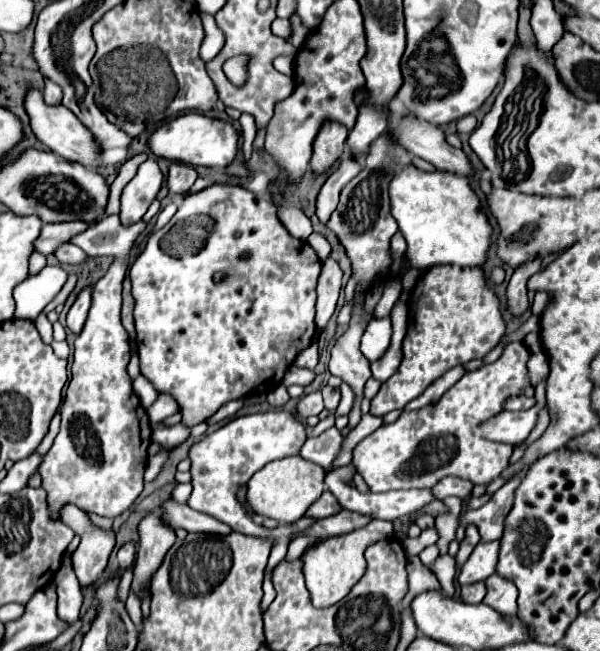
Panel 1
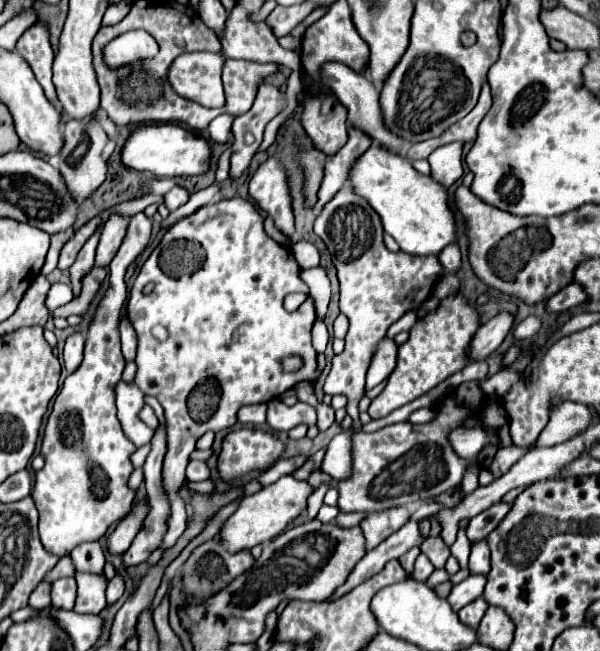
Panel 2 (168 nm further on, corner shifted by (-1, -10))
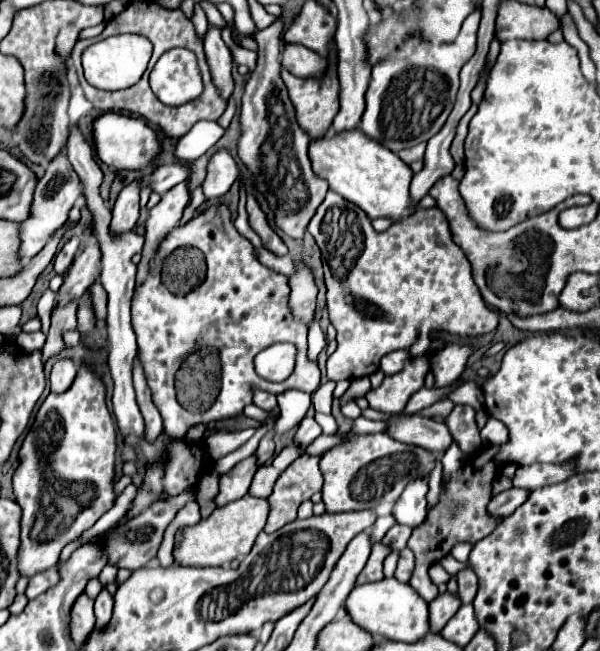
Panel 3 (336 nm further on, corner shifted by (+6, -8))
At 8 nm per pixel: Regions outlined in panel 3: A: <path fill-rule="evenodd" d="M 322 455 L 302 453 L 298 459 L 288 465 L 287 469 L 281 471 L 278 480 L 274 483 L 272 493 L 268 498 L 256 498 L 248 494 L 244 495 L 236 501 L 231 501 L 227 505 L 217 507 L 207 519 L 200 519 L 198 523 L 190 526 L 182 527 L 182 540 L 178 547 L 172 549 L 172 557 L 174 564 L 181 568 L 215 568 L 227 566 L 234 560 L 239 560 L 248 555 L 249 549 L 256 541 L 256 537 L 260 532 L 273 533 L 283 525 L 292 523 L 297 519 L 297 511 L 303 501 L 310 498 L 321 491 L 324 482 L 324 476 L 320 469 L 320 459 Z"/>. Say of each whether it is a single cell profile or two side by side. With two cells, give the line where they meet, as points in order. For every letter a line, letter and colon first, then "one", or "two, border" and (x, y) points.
A: two, border (267, 498), (268, 512), (263, 531)

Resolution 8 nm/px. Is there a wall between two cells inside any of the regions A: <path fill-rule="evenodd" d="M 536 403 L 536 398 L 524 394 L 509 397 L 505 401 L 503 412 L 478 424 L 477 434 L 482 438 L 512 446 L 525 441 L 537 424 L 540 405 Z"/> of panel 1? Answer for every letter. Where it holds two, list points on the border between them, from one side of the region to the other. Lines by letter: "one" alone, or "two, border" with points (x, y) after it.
A: two, border (535, 405), (527, 409), (504, 409)

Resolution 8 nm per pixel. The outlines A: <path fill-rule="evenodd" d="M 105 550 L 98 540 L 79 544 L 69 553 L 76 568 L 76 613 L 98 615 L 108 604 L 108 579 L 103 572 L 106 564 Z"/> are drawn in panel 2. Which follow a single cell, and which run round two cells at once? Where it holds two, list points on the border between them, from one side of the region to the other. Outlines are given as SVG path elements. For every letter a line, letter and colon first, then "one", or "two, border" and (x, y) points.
A: two, border (76, 570), (90, 572), (103, 573)

